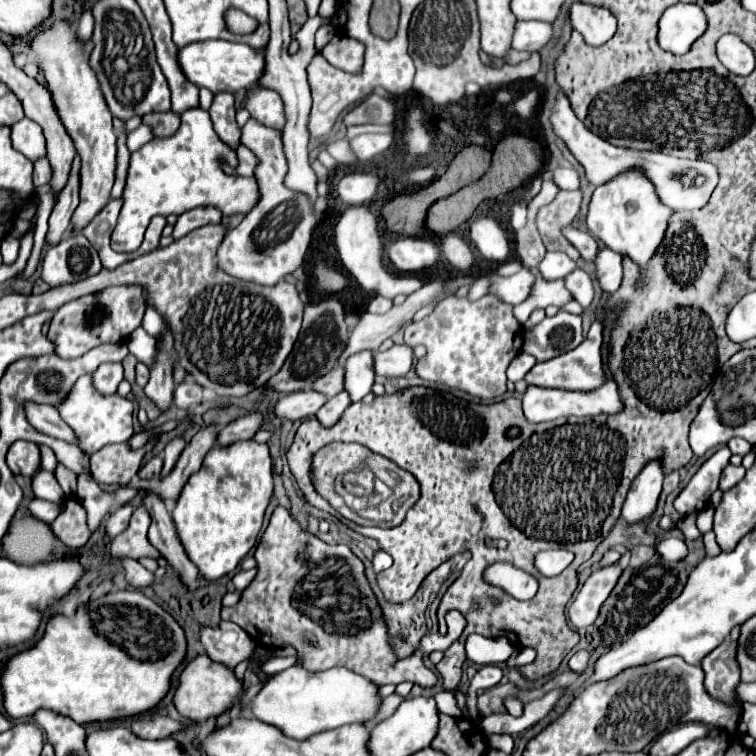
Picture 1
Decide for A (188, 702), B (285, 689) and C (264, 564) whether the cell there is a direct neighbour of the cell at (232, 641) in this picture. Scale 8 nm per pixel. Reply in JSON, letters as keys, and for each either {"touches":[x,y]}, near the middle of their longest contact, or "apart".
{"A":{"touches":[216,660]},"B":"apart","C":{"touches":[238,625]}}

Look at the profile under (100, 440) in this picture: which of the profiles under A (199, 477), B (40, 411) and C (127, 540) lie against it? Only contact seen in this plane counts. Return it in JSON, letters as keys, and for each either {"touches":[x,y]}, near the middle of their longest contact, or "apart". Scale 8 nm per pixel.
{"A":"apart","B":{"touches":[68,425]},"C":"apart"}

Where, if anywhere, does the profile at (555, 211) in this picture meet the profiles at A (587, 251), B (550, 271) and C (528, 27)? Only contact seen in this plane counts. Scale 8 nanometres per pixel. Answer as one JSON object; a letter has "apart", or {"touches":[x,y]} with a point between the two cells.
{"A":{"touches":[568,240]},"B":{"touches":[563,253]},"C":"apart"}

